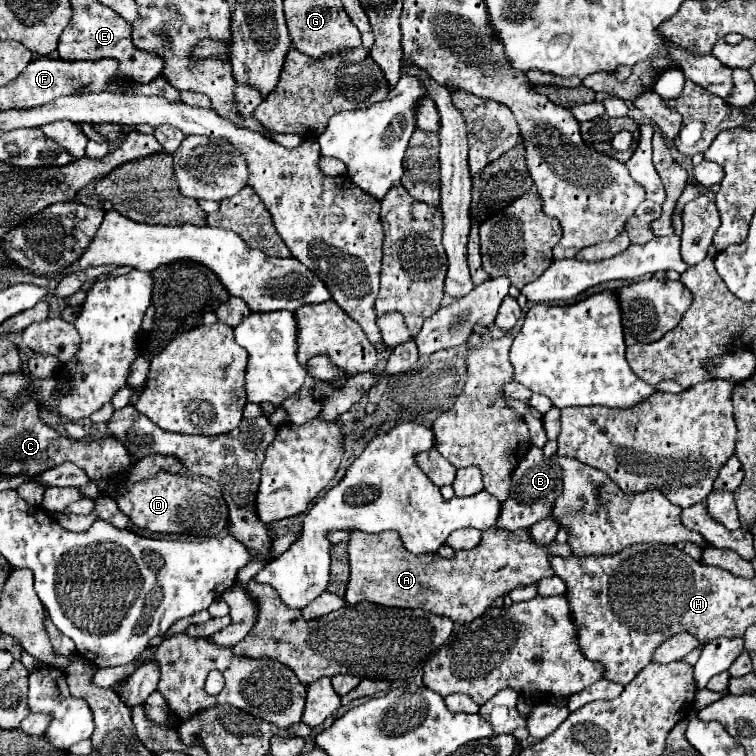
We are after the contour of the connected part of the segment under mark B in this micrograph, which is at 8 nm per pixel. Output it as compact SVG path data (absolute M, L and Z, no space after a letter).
M530 448L524 458L520 460L518 468L512 474L512 488L510 488L510 496L508 500L502 502L500 508L500 516L496 520L494 528L504 528L508 532L516 532L516 530L528 530L532 524L536 524L538 520L548 518L550 508L556 500L556 496L562 492L562 470L554 464L552 458L544 458L540 448Z

